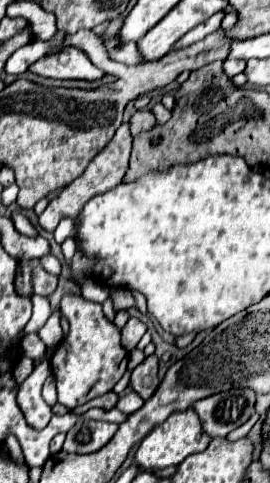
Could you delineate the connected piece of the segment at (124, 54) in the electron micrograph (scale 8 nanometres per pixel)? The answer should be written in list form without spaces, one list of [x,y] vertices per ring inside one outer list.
[[[109,37],[105,41],[105,45],[107,45],[107,51],[109,51],[109,57],[119,61],[119,63],[125,63],[125,65],[131,65],[131,67],[147,63],[147,59],[143,59],[143,55],[139,55],[137,43],[125,43],[125,45],[119,47],[119,41],[115,37]]]

